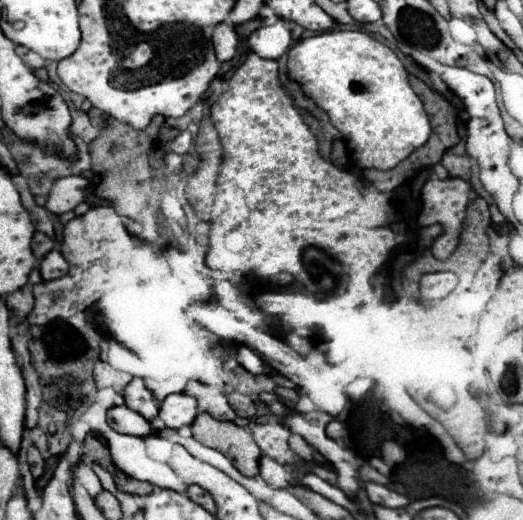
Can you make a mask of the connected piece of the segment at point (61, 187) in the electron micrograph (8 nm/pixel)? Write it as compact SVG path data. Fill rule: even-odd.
M65 176L55 180L51 194L47 196L45 208L53 214L63 214L73 210L79 202L85 200L85 192L89 184L91 180L85 176Z

